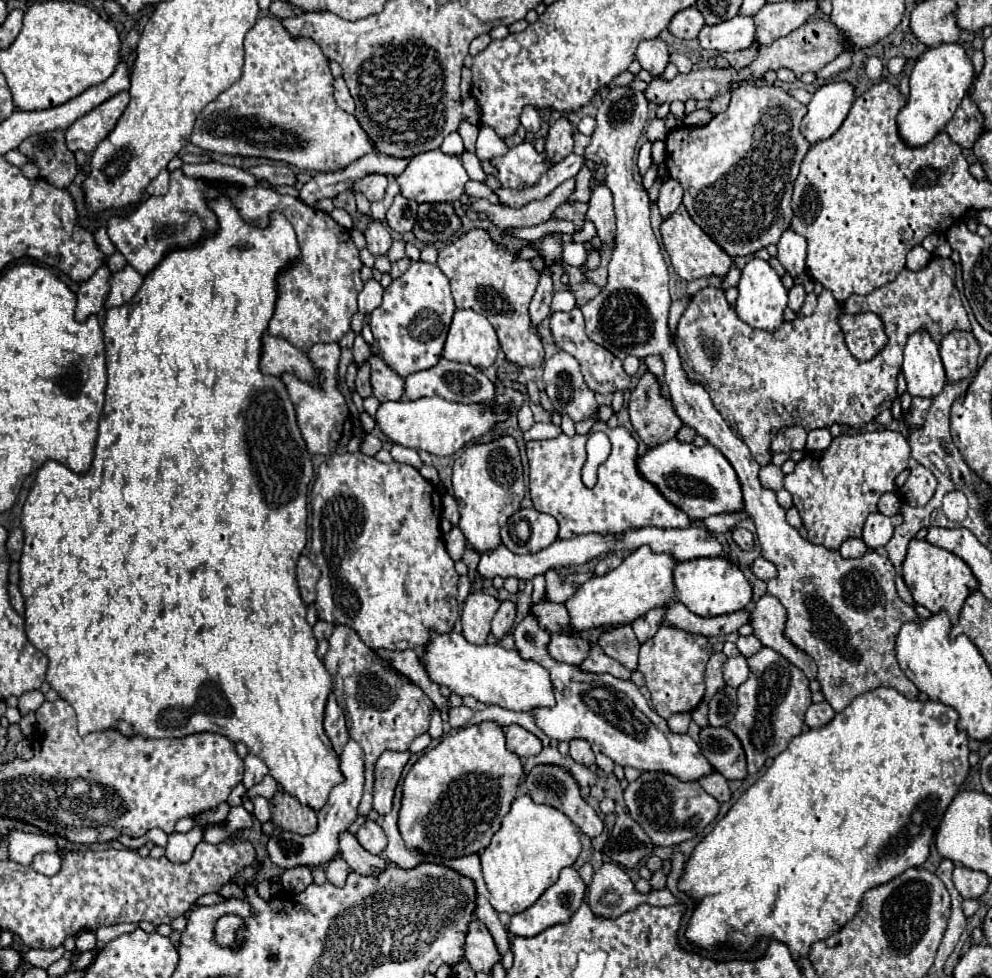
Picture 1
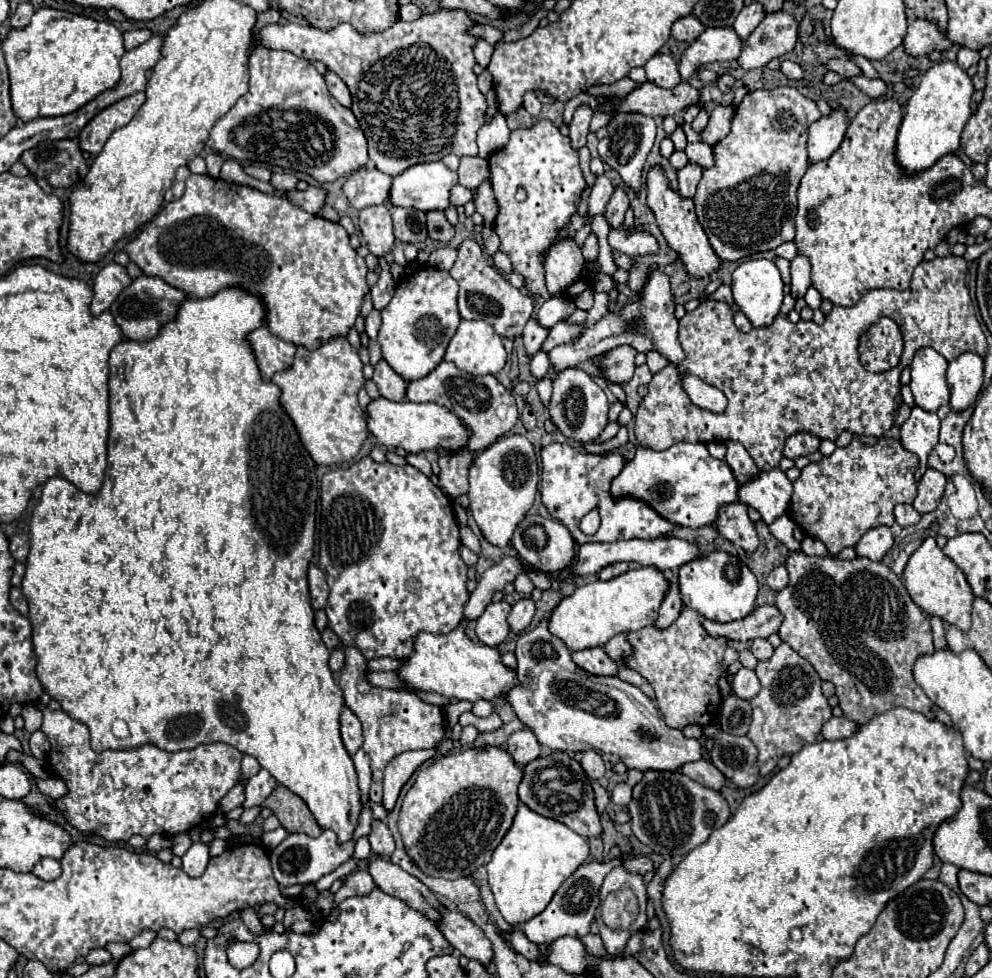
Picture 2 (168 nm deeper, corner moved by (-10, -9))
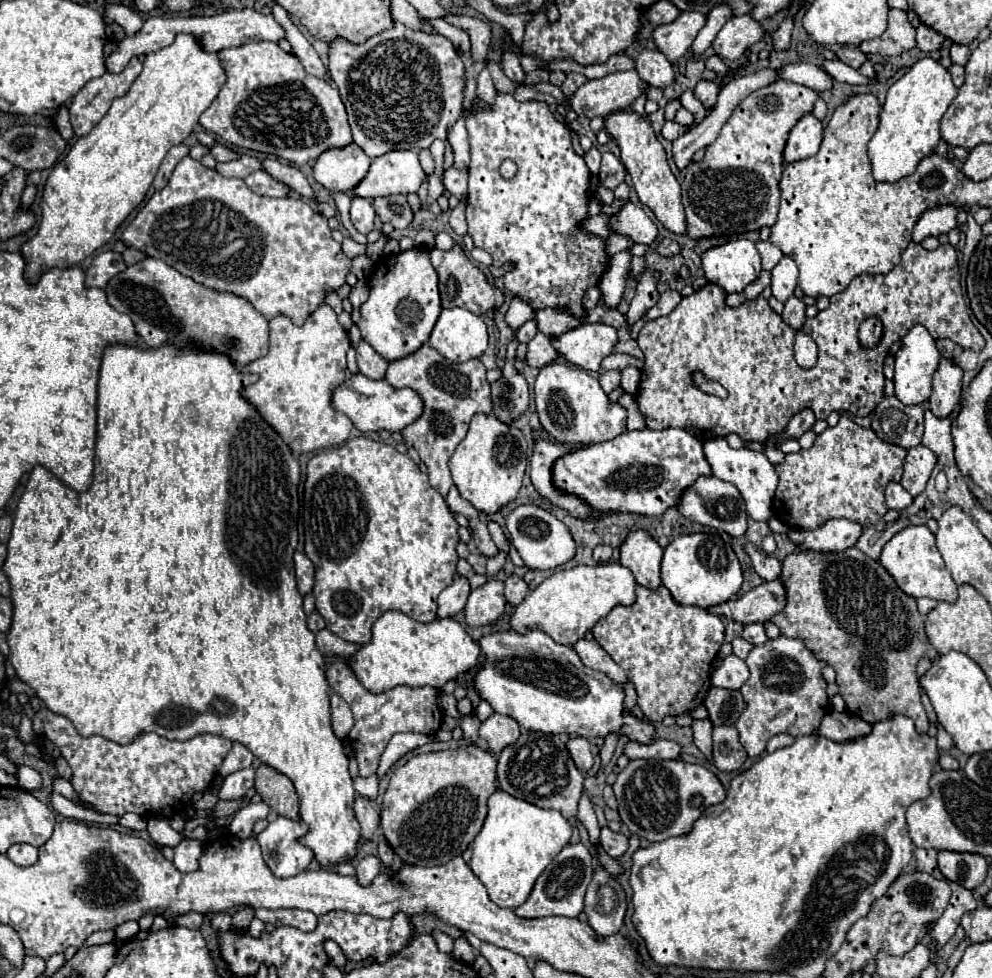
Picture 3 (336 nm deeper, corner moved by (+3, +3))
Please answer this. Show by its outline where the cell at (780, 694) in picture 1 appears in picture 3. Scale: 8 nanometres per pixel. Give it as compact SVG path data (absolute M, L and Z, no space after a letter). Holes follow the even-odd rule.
M786 636L768 640L762 646L754 646L746 664L750 668L750 678L740 688L746 708L736 722L736 728L750 758L758 758L774 734L786 732L792 736L804 736L818 730L822 716L828 712L826 682L822 680L822 668L826 662L818 660L814 652L806 648L804 640Z

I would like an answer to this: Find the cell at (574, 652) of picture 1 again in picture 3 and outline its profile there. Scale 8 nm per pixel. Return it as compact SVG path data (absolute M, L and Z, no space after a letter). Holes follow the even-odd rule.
M582 638L572 648L578 652L578 656L584 662L584 666L604 672L610 680L614 680L614 684L622 684L624 686L628 682L626 672L604 652L604 648L598 642Z

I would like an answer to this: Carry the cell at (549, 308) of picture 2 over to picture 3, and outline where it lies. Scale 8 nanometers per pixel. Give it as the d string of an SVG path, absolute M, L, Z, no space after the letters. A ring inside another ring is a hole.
M512 300L504 320L506 320L506 324L508 324L512 330L518 330L526 320L532 320L534 314L536 314L536 312L534 312L534 310L530 308L530 304L526 304L524 300Z

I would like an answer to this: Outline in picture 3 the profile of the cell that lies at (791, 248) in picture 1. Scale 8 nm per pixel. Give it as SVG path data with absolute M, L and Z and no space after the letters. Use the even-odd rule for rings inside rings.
M782 256L782 260L772 270L772 282L770 282L772 296L784 304L794 294L796 284L798 284L798 266L792 258Z

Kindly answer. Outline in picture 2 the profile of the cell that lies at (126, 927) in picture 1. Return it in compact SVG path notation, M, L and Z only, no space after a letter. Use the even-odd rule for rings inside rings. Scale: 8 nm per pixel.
M147 930L147 932L141 932L139 936L135 936L135 938L131 938L127 944L131 944L131 948L133 950L137 950L137 948L147 948L149 944L151 944L151 940L155 938L157 934L155 932L151 932L151 930Z

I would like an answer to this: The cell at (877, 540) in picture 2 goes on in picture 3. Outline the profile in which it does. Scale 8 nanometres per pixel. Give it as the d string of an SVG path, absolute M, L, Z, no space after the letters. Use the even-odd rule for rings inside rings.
M834 518L826 520L814 530L790 530L788 540L796 544L800 550L814 550L814 552L842 552L858 540L862 534L862 526L852 520Z

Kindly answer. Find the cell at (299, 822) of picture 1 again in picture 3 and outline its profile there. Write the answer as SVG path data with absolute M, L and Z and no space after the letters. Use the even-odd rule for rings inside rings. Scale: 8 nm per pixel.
M260 764L256 768L256 790L262 800L278 814L298 820L298 796L288 776L274 770L272 766Z

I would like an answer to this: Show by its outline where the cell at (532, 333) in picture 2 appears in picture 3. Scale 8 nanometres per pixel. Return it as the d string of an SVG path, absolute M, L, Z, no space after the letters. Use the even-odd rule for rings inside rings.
M514 332L513 339L507 346L505 364L502 366L502 376L492 382L492 414L502 420L504 424L510 424L512 420L520 418L528 410L528 384L526 378L514 368L516 348L519 342Z

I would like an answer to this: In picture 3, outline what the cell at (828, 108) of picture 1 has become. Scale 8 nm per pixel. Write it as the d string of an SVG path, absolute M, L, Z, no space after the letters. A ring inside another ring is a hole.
M806 114L804 118L798 120L798 124L792 128L786 140L784 162L792 164L814 156L820 148L820 142L822 142L822 122L812 114Z

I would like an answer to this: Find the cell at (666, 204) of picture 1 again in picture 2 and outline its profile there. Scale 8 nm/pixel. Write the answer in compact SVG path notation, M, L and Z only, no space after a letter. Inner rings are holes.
M687 164L683 170L679 170L679 196L683 198L693 198L695 196L695 188L701 180L701 166L695 166L695 164Z

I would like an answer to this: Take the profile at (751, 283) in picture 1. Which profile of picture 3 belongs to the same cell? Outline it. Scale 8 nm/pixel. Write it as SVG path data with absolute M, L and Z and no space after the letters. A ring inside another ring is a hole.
M744 238L706 250L702 268L708 282L722 286L726 292L742 292L762 270L754 242Z

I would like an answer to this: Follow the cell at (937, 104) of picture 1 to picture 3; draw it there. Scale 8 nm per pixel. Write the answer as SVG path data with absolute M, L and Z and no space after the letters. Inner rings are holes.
M934 58L918 60L898 82L888 88L876 134L868 142L872 176L876 182L898 182L916 172L922 158L940 142L940 120L956 98L956 86L946 68Z

